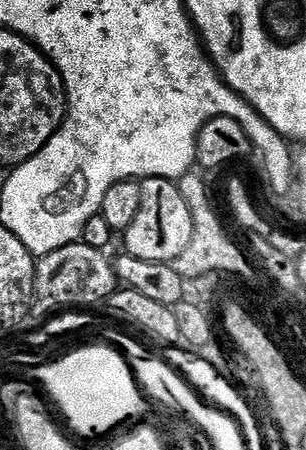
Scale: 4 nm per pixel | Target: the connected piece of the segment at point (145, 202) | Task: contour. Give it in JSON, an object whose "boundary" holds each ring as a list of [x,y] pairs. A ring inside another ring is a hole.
{"boundary":[[[147,177],[141,181],[141,198],[139,199],[139,215],[135,215],[135,223],[126,229],[123,234],[125,246],[124,252],[130,253],[135,259],[147,259],[148,261],[164,261],[172,263],[184,249],[191,243],[193,233],[193,219],[191,207],[180,194],[177,181],[168,181],[166,177]]]}

